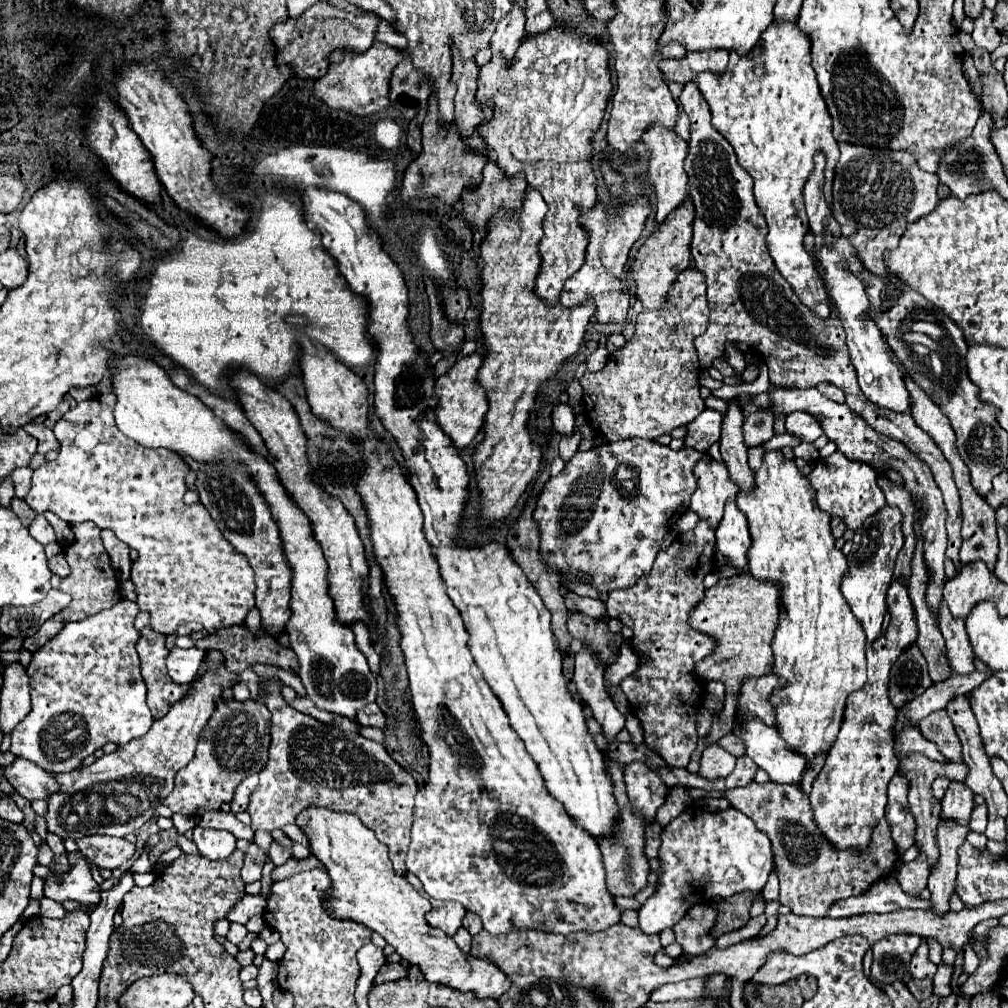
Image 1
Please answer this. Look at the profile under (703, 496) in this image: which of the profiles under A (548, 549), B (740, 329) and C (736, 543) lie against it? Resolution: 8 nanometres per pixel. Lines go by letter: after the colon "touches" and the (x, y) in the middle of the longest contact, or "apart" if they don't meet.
A: touches (697, 479)
B: apart
C: touches (723, 513)

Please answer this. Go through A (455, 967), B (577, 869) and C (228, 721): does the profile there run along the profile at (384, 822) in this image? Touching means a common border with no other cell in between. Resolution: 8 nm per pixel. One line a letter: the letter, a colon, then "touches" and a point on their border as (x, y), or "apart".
A: touches (362, 824)
B: touches (410, 830)
C: touches (269, 732)

